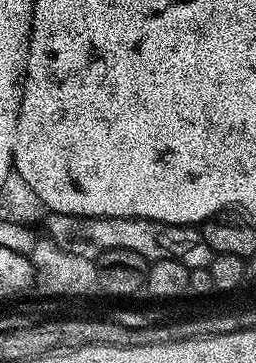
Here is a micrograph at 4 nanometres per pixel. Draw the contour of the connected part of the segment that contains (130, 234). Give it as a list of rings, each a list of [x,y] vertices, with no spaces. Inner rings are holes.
[[[50,213],[45,216],[45,219],[45,234],[55,245],[62,250],[88,259],[97,260],[110,251],[131,251],[149,261],[175,259],[185,267],[194,268],[209,267],[215,256],[213,249],[208,245],[208,241],[204,241],[201,230],[197,226],[164,225],[147,219],[125,219],[124,217],[84,217],[68,213]]]

